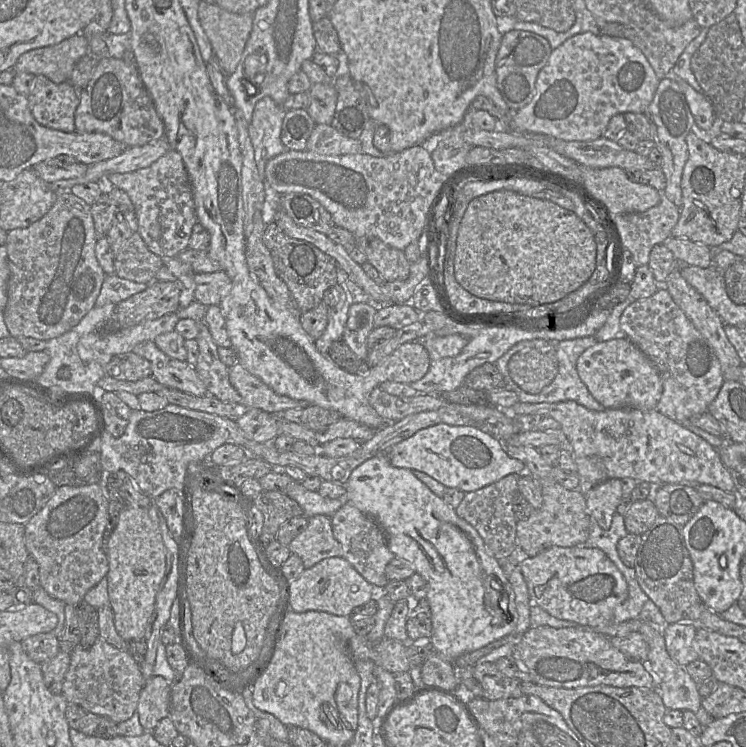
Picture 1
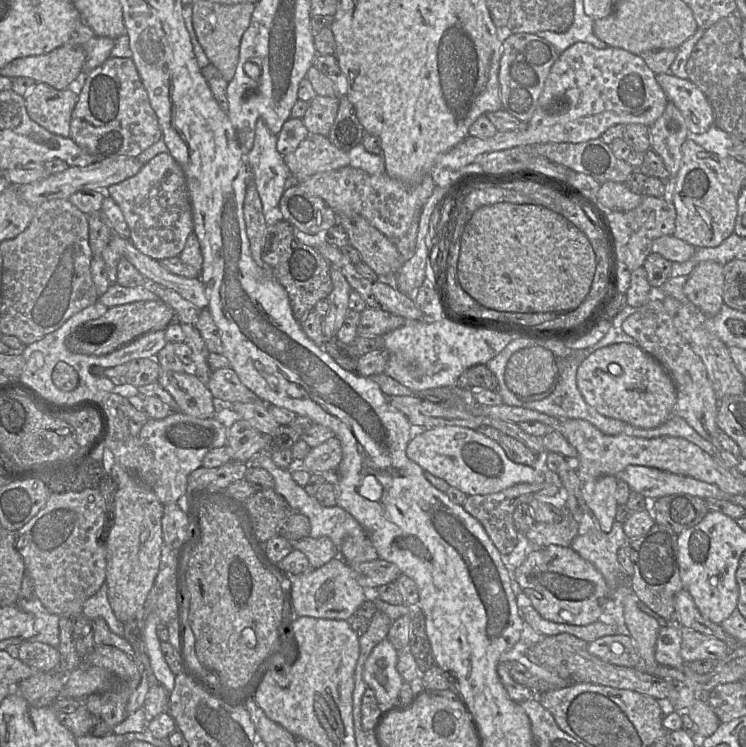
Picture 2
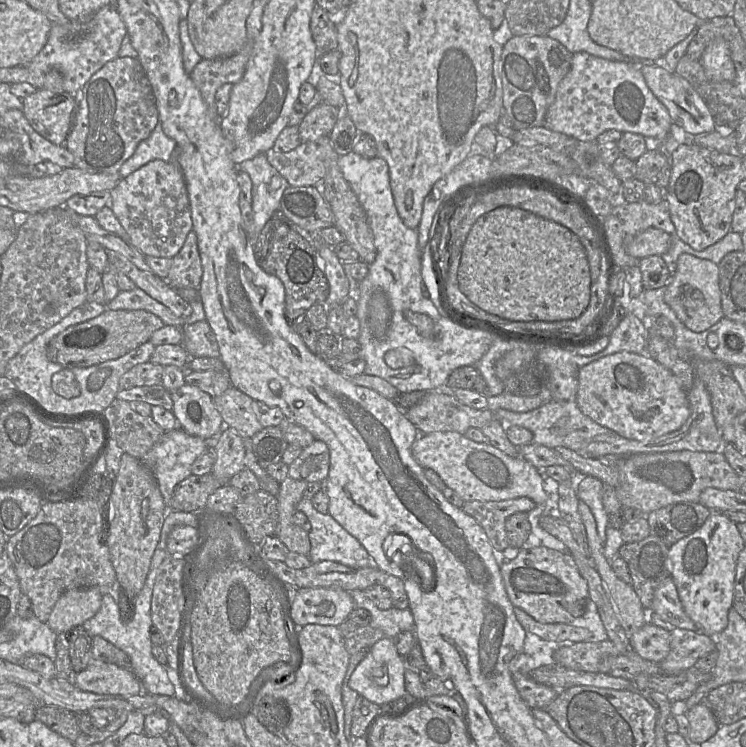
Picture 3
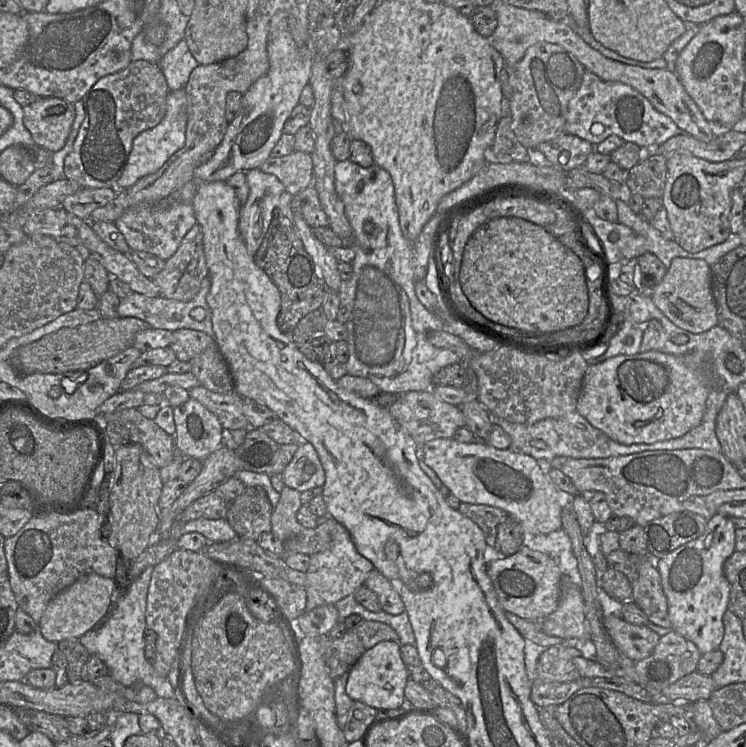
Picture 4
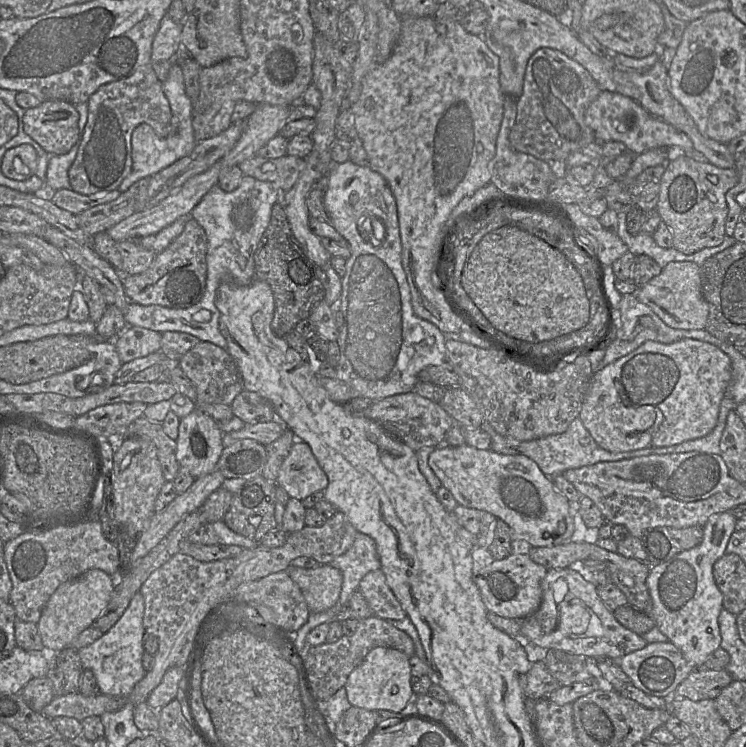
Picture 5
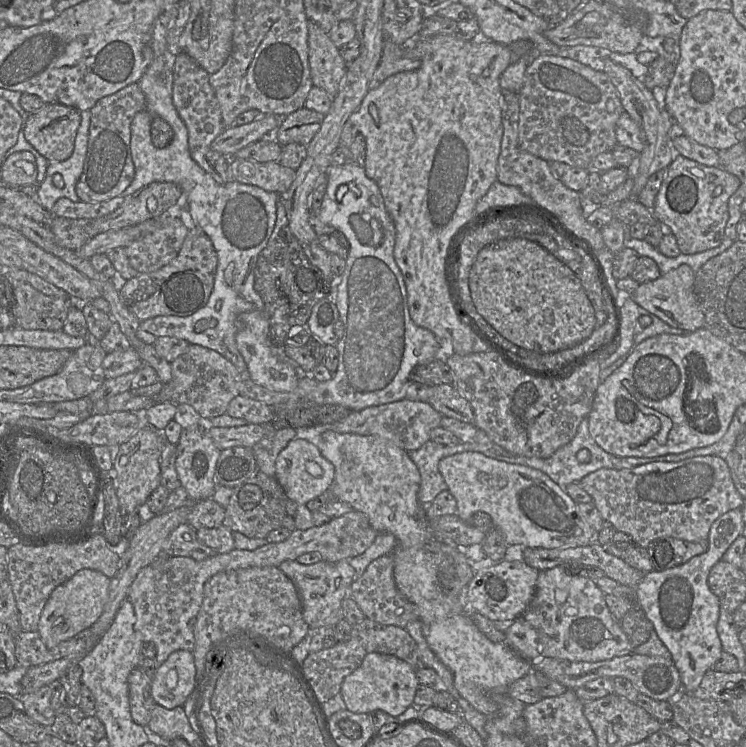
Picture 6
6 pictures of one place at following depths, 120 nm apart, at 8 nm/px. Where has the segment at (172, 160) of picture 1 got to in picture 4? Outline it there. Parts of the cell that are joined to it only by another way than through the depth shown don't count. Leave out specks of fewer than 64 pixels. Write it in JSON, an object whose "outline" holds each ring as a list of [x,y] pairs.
{"outline":[[[140,204],[128,209],[115,222],[133,251],[147,252],[166,261],[177,251],[183,237],[196,224],[192,204]]]}

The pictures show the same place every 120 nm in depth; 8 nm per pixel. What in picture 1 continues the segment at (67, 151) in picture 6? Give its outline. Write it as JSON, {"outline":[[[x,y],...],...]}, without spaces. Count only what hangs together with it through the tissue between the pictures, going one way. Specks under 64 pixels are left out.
{"outline":[[[35,76],[27,99],[29,109],[40,125],[66,133],[76,131],[75,113],[80,95],[68,81],[56,84],[45,76]]]}

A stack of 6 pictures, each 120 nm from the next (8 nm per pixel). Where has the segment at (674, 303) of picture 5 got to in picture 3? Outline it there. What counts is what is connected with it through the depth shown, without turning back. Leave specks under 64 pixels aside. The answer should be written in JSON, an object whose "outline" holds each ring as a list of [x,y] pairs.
{"outline":[[[681,254],[677,260],[676,271],[666,285],[664,300],[689,330],[701,333],[709,329],[724,317],[718,265],[690,254]]]}

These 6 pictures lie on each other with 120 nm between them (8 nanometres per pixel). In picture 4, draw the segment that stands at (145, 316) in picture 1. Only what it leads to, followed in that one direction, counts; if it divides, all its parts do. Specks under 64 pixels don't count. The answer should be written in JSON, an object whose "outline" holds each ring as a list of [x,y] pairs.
{"outline":[[[132,317],[100,318],[75,328],[62,328],[36,342],[19,347],[10,358],[10,366],[22,377],[87,371],[131,347],[136,334],[147,329],[151,329],[148,323]]]}

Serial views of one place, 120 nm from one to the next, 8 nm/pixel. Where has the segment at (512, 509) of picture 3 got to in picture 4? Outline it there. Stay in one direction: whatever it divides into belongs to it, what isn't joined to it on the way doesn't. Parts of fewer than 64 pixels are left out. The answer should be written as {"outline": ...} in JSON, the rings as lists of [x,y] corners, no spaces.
{"outline":[[[461,502],[458,511],[480,527],[487,545],[492,547],[496,544],[498,525],[510,517],[500,508],[482,504]]]}

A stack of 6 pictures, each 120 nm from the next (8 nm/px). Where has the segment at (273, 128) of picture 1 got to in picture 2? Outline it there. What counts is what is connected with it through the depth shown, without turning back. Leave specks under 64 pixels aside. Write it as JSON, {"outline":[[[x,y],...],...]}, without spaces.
{"outline":[[[258,119],[255,126],[253,147],[245,156],[262,202],[263,215],[279,206],[280,198],[290,181],[290,172],[283,156],[276,149],[277,136]]]}

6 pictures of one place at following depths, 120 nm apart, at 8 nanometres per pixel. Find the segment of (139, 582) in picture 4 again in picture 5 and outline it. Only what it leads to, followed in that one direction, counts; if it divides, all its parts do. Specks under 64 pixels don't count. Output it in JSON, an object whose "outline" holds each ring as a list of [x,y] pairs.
{"outline":[[[138,591],[118,621],[99,639],[78,650],[83,670],[91,670],[96,678],[99,691],[111,696],[129,696],[135,685],[146,674],[142,666],[144,653],[142,625],[144,614],[144,598]]]}

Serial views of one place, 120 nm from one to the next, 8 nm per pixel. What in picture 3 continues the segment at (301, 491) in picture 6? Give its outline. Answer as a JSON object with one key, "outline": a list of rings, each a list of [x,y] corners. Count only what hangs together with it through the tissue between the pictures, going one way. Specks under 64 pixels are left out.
{"outline":[[[321,440],[302,449],[301,454],[288,468],[288,477],[306,482],[324,482],[328,477],[330,452]]]}

